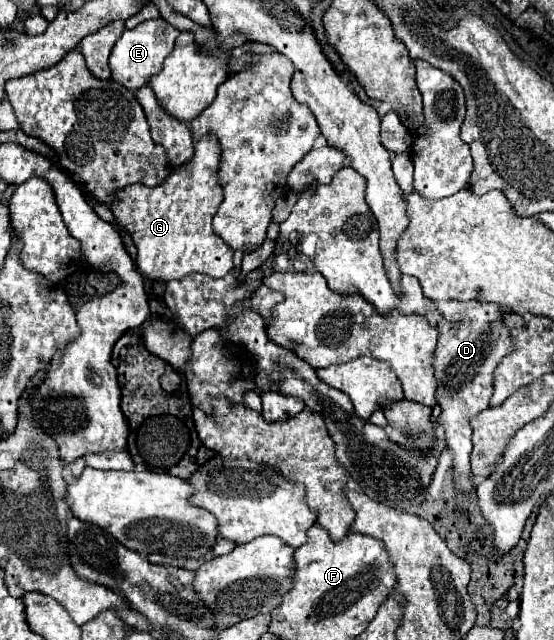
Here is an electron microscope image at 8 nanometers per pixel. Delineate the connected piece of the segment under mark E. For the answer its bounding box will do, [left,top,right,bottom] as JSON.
[109,19,179,91]

